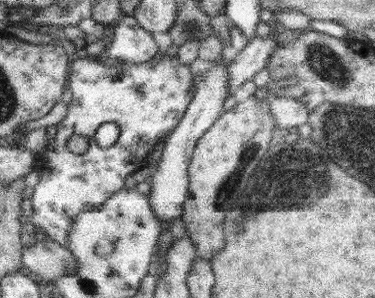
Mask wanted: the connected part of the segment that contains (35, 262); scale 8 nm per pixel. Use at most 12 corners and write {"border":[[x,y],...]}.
{"border":[[51,240],[24,248],[24,270],[55,281],[78,270],[74,254]]}

